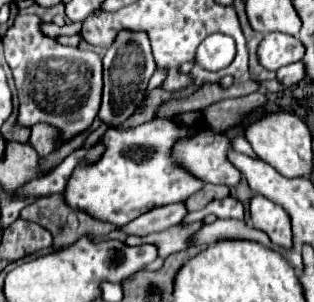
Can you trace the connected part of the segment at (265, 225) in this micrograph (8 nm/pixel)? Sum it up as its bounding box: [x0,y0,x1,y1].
[250,194,292,248]

